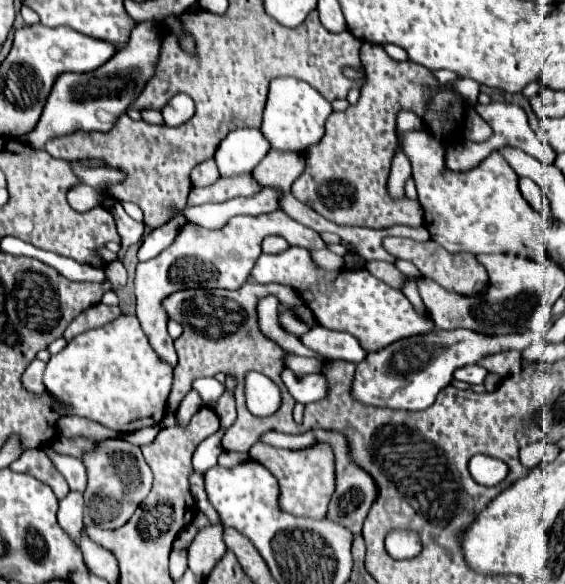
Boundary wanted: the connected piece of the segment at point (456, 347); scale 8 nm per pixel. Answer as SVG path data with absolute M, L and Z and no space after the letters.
M437 331L437 335L403 339L377 353L369 353L361 363L357 363L351 397L361 405L421 411L427 409L435 401L437 393L453 381L453 371L457 367L475 365L477 359L505 349L523 351L531 341L531 331L525 335L505 335L505 339L489 339L487 335L477 335L473 331Z

